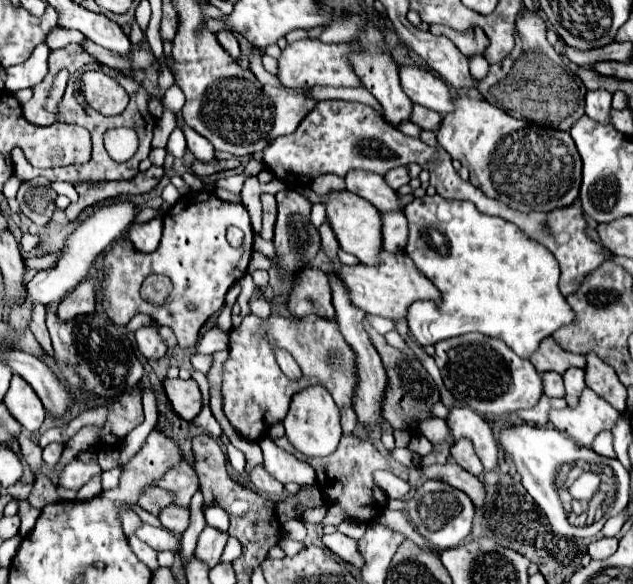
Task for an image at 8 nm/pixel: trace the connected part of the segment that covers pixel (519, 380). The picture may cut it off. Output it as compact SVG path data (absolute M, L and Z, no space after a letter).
M464 334L442 340L436 344L434 360L442 372L444 386L452 392L452 396L478 414L502 416L522 408L534 408L544 394L542 374L498 338L488 338L484 334Z

